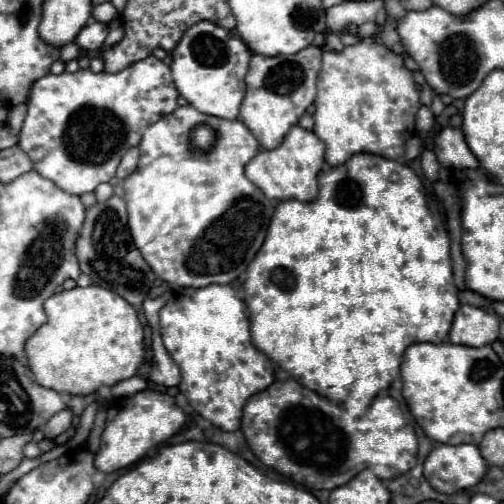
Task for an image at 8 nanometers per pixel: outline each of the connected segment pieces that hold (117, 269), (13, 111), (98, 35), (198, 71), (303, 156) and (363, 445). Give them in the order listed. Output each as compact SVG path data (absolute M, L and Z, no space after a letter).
M112 196L106 202L96 202L86 210L86 220L76 240L76 258L80 262L80 270L90 276L94 284L116 292L132 306L144 302L156 280L156 274L148 268L146 260L140 256L140 250L136 250L132 242L126 204L118 196Z
M27 103L11 107L8 114L11 115L10 126L12 128L12 132L17 134L15 132L21 126L21 123L24 121L27 114Z
M90 20L76 36L76 44L84 50L98 50L104 44L104 38L108 34L108 26L98 20Z
M200 20L188 26L172 50L172 76L180 96L198 112L234 120L244 98L244 76L252 52L240 40L236 30L226 30L210 20Z
M298 124L290 128L284 136L284 142L274 150L260 150L246 166L246 176L256 184L264 196L270 200L300 200L308 202L318 196L318 172L324 164L324 142L310 130L300 128Z
M288 378L288 380L276 380L276 382L272 382L266 390L262 390L262 392L250 396L248 402L244 404L244 416L242 416L242 426L240 426L240 430L242 430L242 434L244 434L244 438L246 438L248 446L250 446L250 450L252 450L252 452L254 452L266 466L274 468L274 470L280 472L282 476L286 476L286 478L294 480L296 484L300 484L300 486L304 486L304 488L310 488L310 490L318 490L318 488L328 488L328 490L332 490L332 488L338 488L338 486L344 484L342 476L350 474L352 470L354 470L354 474L358 474L358 472L364 470L364 468L372 470L380 480L392 480L392 478L396 478L396 476L400 476L400 474L406 474L406 472L416 464L416 454L418 454L418 444L416 444L414 428L406 422L404 412L400 410L400 404L398 404L392 396L378 396L378 398L374 398L374 402L370 404L366 416L362 416L362 418L350 418L342 406L330 402L328 398L316 394L316 392L310 390L310 388L304 388L304 386L298 384L294 378Z

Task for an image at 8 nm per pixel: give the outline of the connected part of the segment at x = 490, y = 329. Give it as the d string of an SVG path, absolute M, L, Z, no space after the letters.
M462 304L458 308L448 334L452 344L464 346L486 346L496 342L498 336L498 318L470 304Z

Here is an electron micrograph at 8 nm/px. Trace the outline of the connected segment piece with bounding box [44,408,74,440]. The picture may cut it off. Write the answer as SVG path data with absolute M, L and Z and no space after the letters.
M64 408L64 410L60 410L58 414L54 414L50 420L48 420L48 424L44 426L44 434L46 434L46 438L56 438L56 436L60 436L62 432L66 432L68 428L70 428L70 424L72 424L72 410L70 408Z

